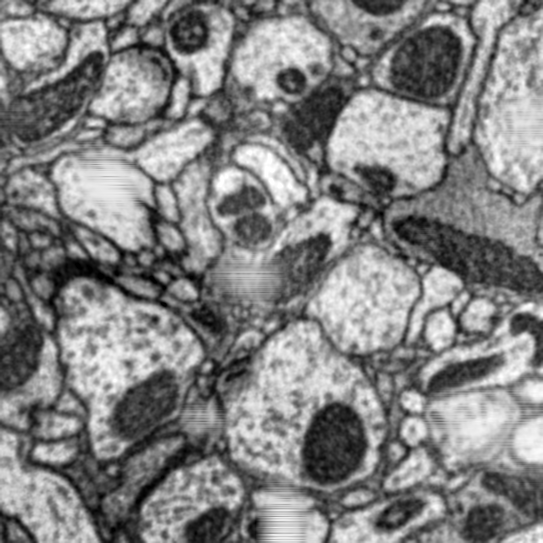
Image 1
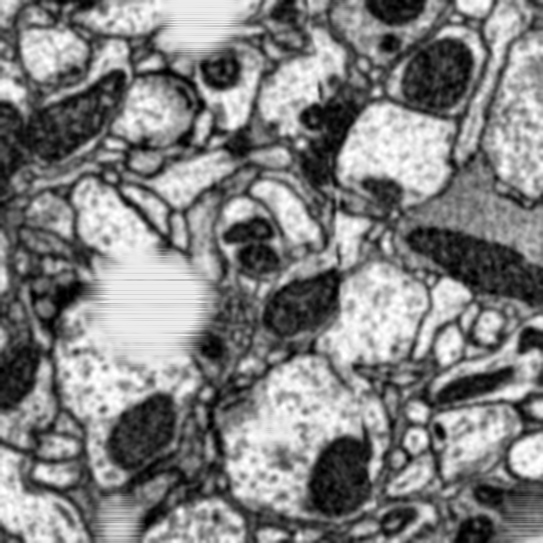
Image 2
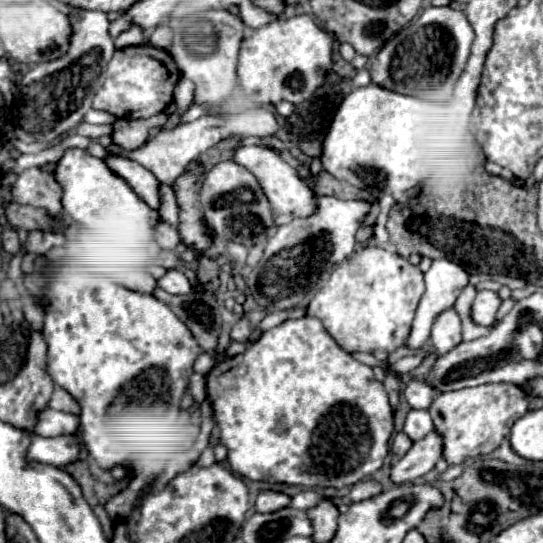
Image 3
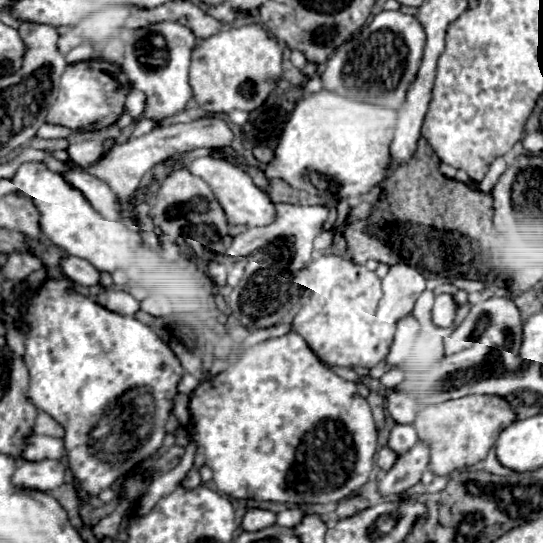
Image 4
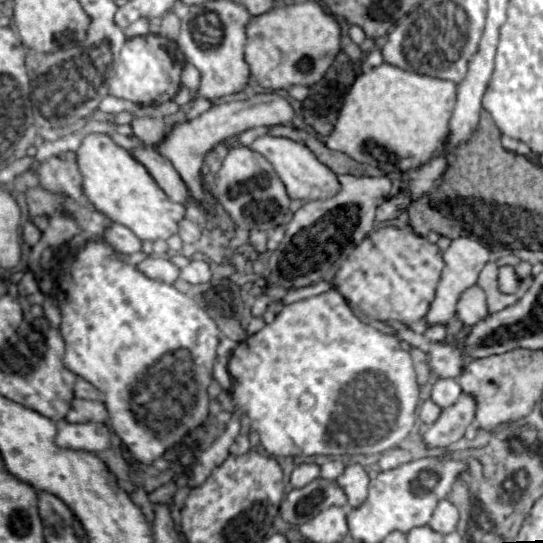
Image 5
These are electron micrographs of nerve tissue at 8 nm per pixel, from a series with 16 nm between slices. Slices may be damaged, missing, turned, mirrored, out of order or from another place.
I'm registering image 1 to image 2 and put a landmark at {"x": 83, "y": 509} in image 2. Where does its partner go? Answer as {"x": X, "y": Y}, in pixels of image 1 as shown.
{"x": 81, "y": 485}

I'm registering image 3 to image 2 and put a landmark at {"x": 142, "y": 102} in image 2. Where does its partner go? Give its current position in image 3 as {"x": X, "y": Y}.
{"x": 123, "y": 75}

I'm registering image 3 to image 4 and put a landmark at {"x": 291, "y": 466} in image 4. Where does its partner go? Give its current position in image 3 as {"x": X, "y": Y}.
{"x": 306, "y": 449}

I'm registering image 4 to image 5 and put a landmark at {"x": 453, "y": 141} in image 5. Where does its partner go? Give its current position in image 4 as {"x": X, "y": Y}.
{"x": 392, "y": 167}

